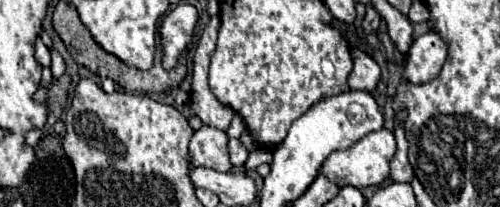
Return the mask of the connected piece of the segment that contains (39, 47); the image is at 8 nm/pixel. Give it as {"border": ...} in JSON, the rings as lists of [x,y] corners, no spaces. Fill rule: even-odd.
{"border":[[[42,38],[36,40],[36,62],[38,62],[40,66],[50,66],[50,52],[48,52],[48,48],[44,46]]]}

